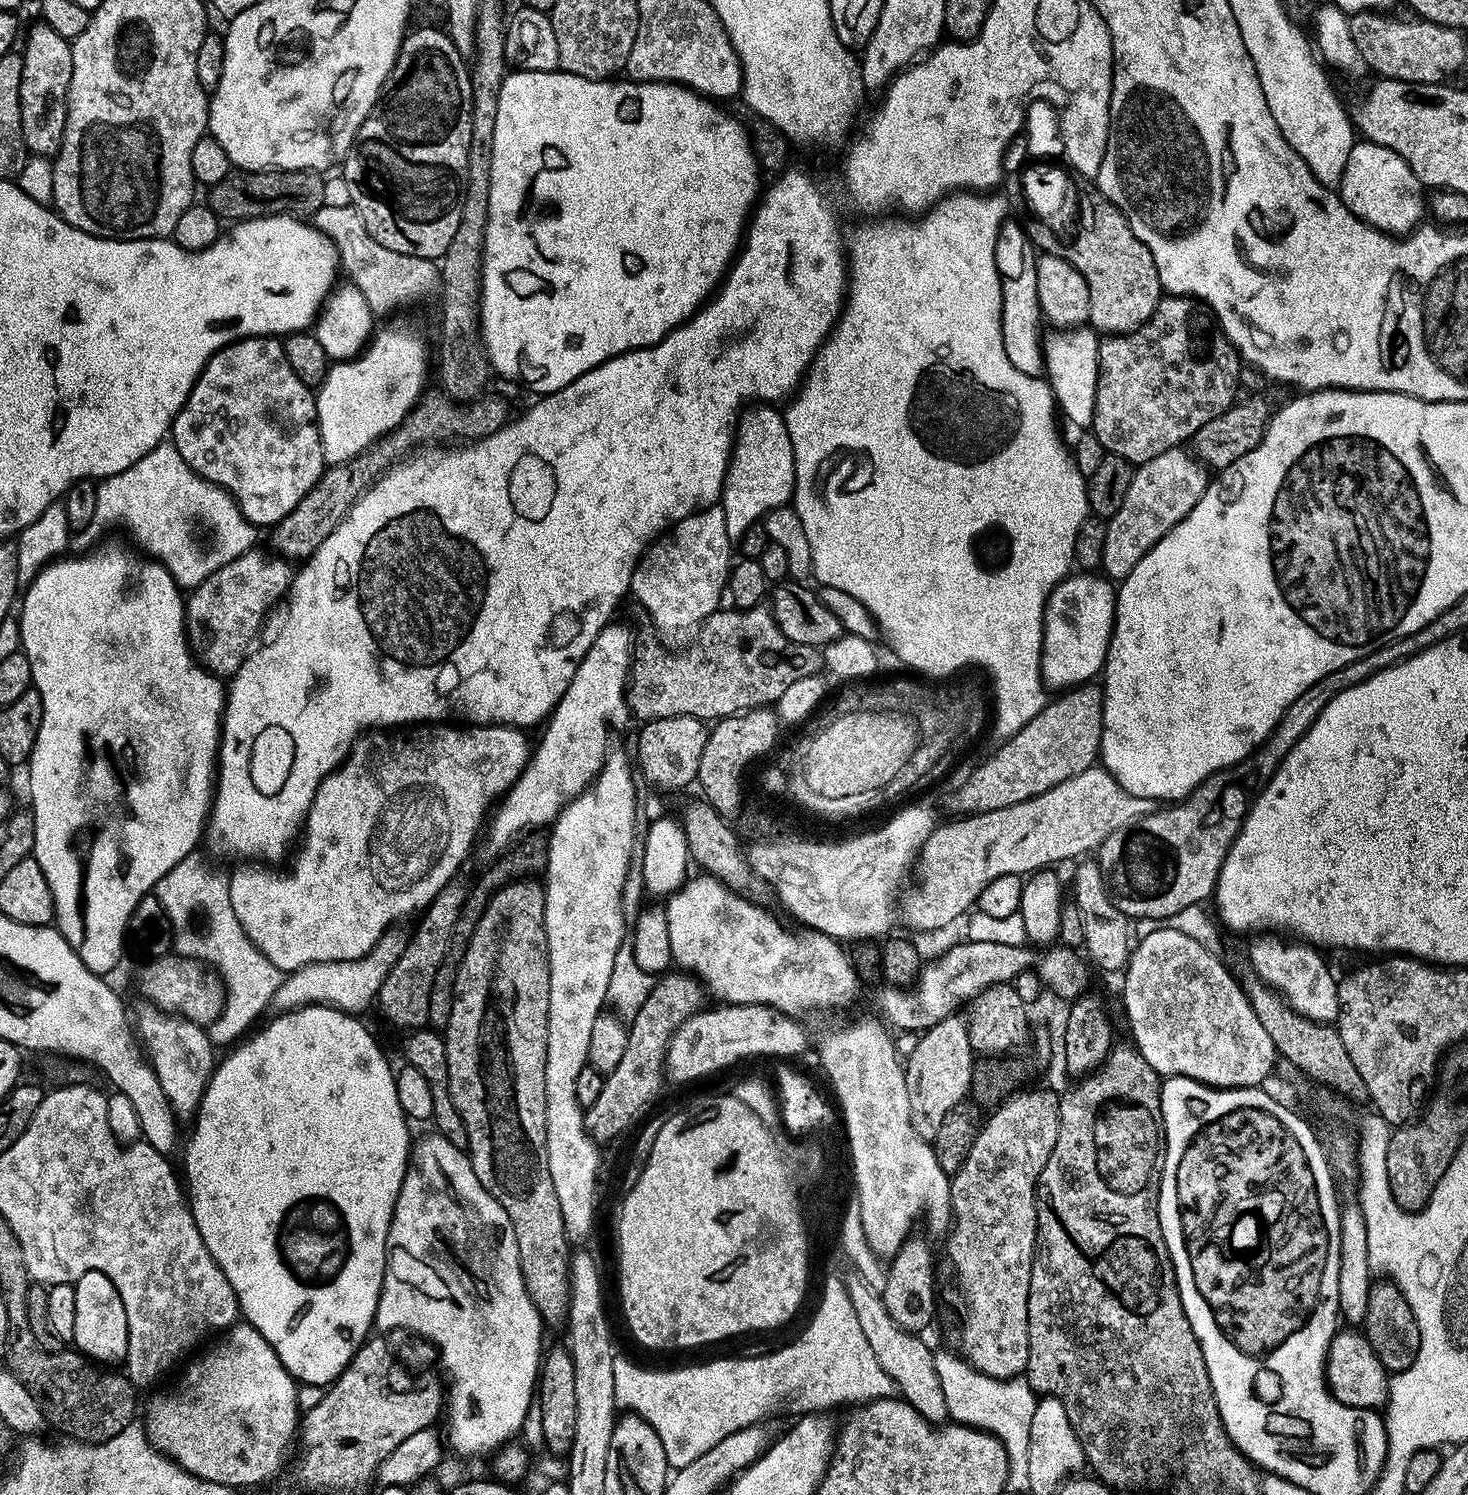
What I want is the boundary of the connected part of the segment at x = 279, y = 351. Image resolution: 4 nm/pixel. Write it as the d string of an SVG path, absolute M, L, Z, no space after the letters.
M245 336L243 340L229 344L227 348L220 349L208 359L207 366L201 370L200 377L192 387L192 392L186 398L182 410L176 415L176 420L170 429L170 443L176 447L178 454L182 454L184 461L197 474L209 480L211 484L217 484L219 488L225 488L227 492L231 492L232 497L236 499L236 505L240 507L240 513L253 526L261 526L260 524L271 526L286 518L286 514L290 514L290 510L294 510L294 506L298 506L298 502L306 498L306 494L316 485L326 467L320 441L319 422L316 419L316 397L313 389L304 384L302 378L298 378L298 374L294 374L294 370L290 368L283 343L270 336Z

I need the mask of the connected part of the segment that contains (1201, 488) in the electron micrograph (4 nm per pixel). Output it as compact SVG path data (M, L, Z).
M1183 447L1166 450L1166 454L1139 465L1121 508L1106 520L1100 559L1103 575L1112 582L1125 580L1139 560L1194 510L1209 483L1209 469Z

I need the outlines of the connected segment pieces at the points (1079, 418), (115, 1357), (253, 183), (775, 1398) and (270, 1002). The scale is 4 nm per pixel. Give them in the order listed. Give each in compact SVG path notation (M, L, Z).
M1076 326L1071 330L1052 330L1042 340L1044 354L1044 370L1052 394L1056 397L1056 407L1076 430L1091 429L1094 418L1094 398L1096 397L1096 383L1098 382L1098 370L1100 369L1100 340L1097 333L1088 326Z
M87 1271L75 1282L74 1330L72 1342L81 1355L100 1364L115 1364L132 1346L131 1319L124 1297L107 1273Z
M269 168L263 172L236 170L222 182L207 189L206 203L215 210L217 216L228 222L281 214L308 218L324 206L324 181L325 177L319 171L307 168L299 168L296 172L290 171L289 168Z
M832 1276L824 1284L824 1289L820 1292L820 1301L816 1304L816 1309L812 1312L812 1317L808 1320L808 1325L793 1338L789 1344L784 1344L781 1348L776 1348L773 1352L760 1352L757 1356L716 1356L713 1360L688 1360L685 1364L651 1364L648 1360L632 1360L632 1352L628 1348L620 1348L614 1358L614 1375L615 1375L615 1404L617 1409L627 1410L631 1413L640 1412L645 1416L652 1416L653 1424L661 1434L662 1444L665 1447L666 1458L671 1469L677 1470L688 1466L698 1458L699 1455L705 1454L706 1451L713 1449L719 1445L721 1441L725 1441L727 1437L733 1434L747 1430L748 1428L759 1425L764 1419L770 1417L778 1410L782 1410L792 1404L796 1408L804 1408L807 1404L815 1404L820 1407L828 1408L837 1407L847 1401L873 1401L874 1398L881 1396L892 1396L897 1391L892 1379L887 1377L881 1363L878 1362L878 1354L876 1353L876 1342L874 1334L864 1325L863 1315L852 1305L852 1300L848 1297L848 1292L844 1289L844 1284L838 1277Z
M391 927L358 959L305 961L294 970L282 972L280 986L269 995L260 1011L256 1012L253 1025L256 1028L270 1028L276 1022L280 1024L295 1019L296 1014L308 1012L311 1008L335 1010L352 1018L364 1018L360 1016L367 1012L369 1015L376 1007L382 986L386 986L386 978L394 974L398 962L402 962L402 954L406 954L406 946L410 946L412 941L413 933L402 927Z

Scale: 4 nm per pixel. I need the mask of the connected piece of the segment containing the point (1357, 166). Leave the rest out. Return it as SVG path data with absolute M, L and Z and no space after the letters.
M1365 139L1352 145L1350 158L1346 158L1346 170L1338 185L1338 195L1357 218L1380 232L1407 234L1426 216L1426 192L1414 170L1410 170L1394 150Z

